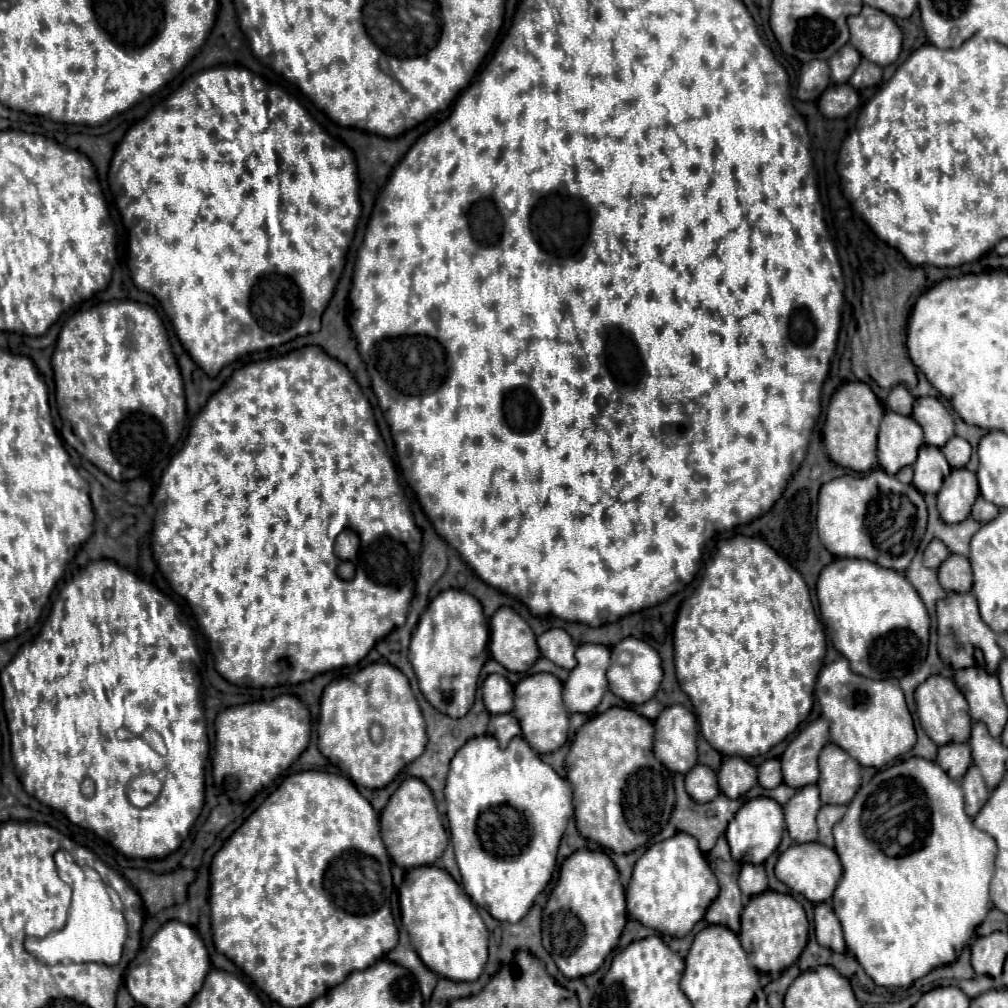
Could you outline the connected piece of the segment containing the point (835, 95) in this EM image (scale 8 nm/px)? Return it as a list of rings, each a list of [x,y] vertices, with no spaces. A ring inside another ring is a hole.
[[[845,83],[845,85],[831,85],[821,97],[819,97],[819,111],[827,119],[841,119],[847,117],[859,103],[857,91]]]

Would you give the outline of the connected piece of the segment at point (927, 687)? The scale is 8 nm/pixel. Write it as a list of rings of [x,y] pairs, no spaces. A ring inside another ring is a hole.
[[[943,675],[929,677],[925,683],[921,683],[917,687],[915,701],[917,701],[919,721],[925,729],[925,733],[937,745],[947,745],[951,741],[959,741],[959,743],[969,741],[969,737],[971,737],[971,717],[969,717],[969,709],[967,709],[967,699],[957,689],[957,685],[951,677],[943,677]]]

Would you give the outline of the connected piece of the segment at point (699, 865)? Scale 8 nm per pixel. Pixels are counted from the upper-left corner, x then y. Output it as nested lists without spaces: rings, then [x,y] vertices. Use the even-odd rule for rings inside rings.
[[[677,833],[671,839],[651,845],[637,859],[631,883],[627,887],[627,911],[633,919],[637,919],[641,925],[649,929],[655,929],[671,937],[685,937],[695,927],[695,923],[705,917],[707,905],[711,905],[711,901],[715,901],[717,895],[719,895],[719,883],[715,881],[715,875],[711,873],[711,867],[707,865],[695,837],[687,833]]]

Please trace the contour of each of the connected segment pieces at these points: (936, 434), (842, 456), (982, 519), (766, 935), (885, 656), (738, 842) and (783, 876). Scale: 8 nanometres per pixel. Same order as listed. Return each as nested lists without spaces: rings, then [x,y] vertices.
[[[919,397],[913,405],[911,417],[923,427],[925,443],[943,447],[953,435],[953,419],[935,397]]]
[[[859,381],[845,383],[831,397],[825,429],[823,429],[823,443],[831,461],[855,473],[869,473],[871,469],[875,469],[877,467],[877,431],[883,415],[885,415],[885,409],[877,401],[869,385]]]
[[[977,497],[975,505],[973,505],[973,511],[971,511],[971,517],[973,517],[975,521],[979,521],[979,523],[987,523],[987,521],[991,521],[997,513],[999,513],[999,509],[997,509],[993,503],[985,501],[983,497]]]
[[[763,891],[759,897],[751,897],[741,913],[739,941],[751,961],[751,965],[761,973],[781,973],[791,967],[803,953],[809,937],[809,923],[805,909],[791,895],[781,895],[775,891]]]
[[[835,559],[823,567],[819,575],[817,597],[827,633],[835,649],[849,659],[855,673],[871,679],[901,679],[907,673],[917,671],[925,661],[929,645],[929,615],[903,573],[883,569],[881,565],[865,559]]]
[[[759,797],[759,799],[751,799],[735,813],[733,821],[727,825],[725,837],[735,861],[759,865],[759,863],[765,863],[767,857],[779,847],[783,831],[785,831],[783,807],[769,797]]]
[[[803,843],[803,845],[791,845],[777,861],[775,865],[775,877],[785,883],[791,891],[801,893],[811,903],[829,901],[831,893],[835,891],[835,885],[839,883],[839,873],[843,873],[843,867],[839,865],[839,857],[831,847],[825,847],[821,843]]]

